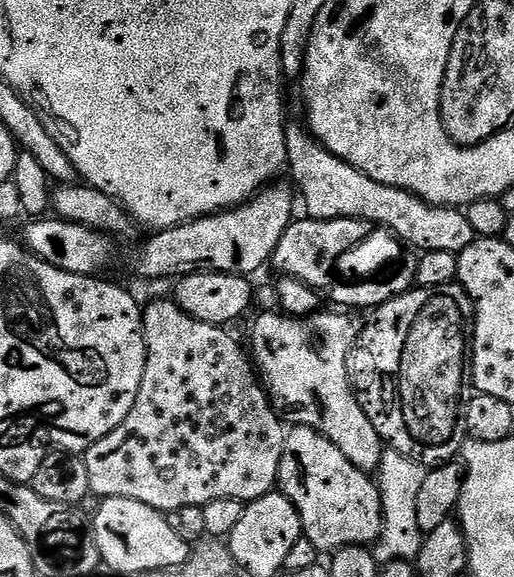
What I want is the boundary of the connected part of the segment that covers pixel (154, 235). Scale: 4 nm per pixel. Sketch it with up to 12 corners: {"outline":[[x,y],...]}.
{"outline":[[268,185],[222,213],[152,232],[143,277],[182,265],[252,275],[296,216]]}

